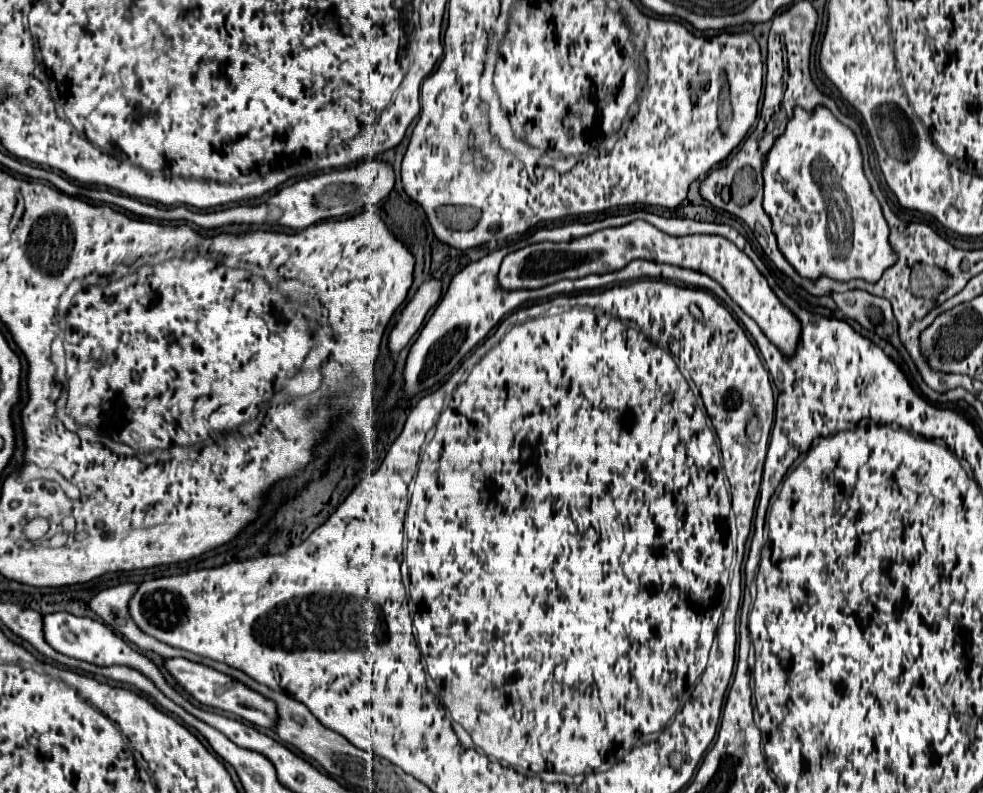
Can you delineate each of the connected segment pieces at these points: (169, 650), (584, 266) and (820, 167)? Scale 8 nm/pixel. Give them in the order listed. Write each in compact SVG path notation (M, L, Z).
M120 584L120 586L114 586L114 588L106 588L106 590L102 590L100 594L96 594L94 598L92 598L92 602L90 602L90 608L108 624L108 626L112 626L118 634L122 634L126 640L130 640L130 642L134 642L140 650L152 650L152 652L156 652L156 654L160 654L160 656L164 656L164 658L176 658L176 656L182 656L182 658L188 658L188 660L192 660L192 662L202 662L202 664L208 664L208 666L212 666L212 668L216 668L216 670L220 670L220 672L224 672L224 674L228 674L228 676L232 676L234 678L234 668L230 668L228 664L220 664L220 662L214 662L214 660L208 660L208 658L202 658L202 656L198 656L198 654L192 654L192 652L186 652L186 650L180 650L180 648L174 648L174 646L168 646L168 644L164 644L164 642L160 642L160 640L156 640L154 636L148 636L148 634L144 634L138 626L136 626L136 622L132 620L132 616L130 616L130 610L128 610L128 604L130 604L130 596L134 596L136 594L136 584Z
M634 220L626 226L604 228L594 234L574 238L570 242L540 242L540 244L530 244L522 250L516 250L504 258L498 280L502 288L518 290L518 288L542 288L558 280L564 280L564 278L576 280L576 278L584 278L590 274L606 274L608 254L610 254L610 272L620 270L628 262L640 258L640 260L682 266L682 268L708 274L730 294L730 298L748 316L752 316L752 320L782 350L782 354L786 356L794 354L794 348L800 340L800 322L786 306L780 304L780 300L774 296L766 278L758 272L754 262L724 236L692 234L692 236L676 238L676 236L660 232L656 226L644 220Z
M816 106L812 112L794 108L794 116L790 118L784 134L774 140L772 150L766 154L762 176L762 208L772 220L772 232L778 240L778 250L802 278L818 280L820 276L828 276L838 282L850 282L856 278L878 282L882 272L898 262L898 254L892 250L888 240L888 222L884 220L880 202L872 194L870 182L864 176L858 138L826 106Z

